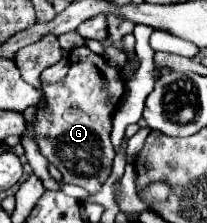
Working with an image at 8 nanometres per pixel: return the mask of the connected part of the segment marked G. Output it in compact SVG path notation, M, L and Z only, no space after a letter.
M86 46L74 48L68 64L70 70L62 82L42 82L46 104L36 110L32 120L34 142L38 144L40 154L62 172L66 184L96 194L110 176L112 160L116 156L110 142L110 130L112 114L124 94L124 80L120 70L112 68L102 56L90 52Z

